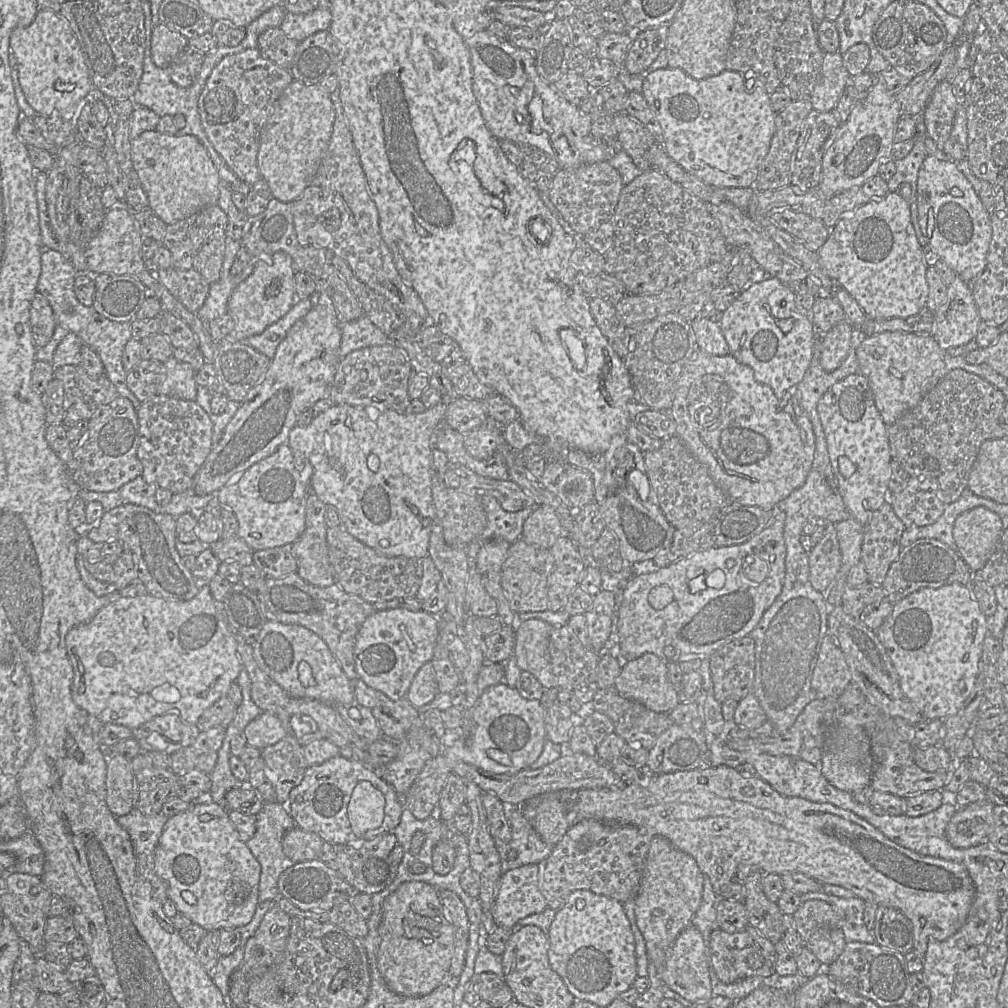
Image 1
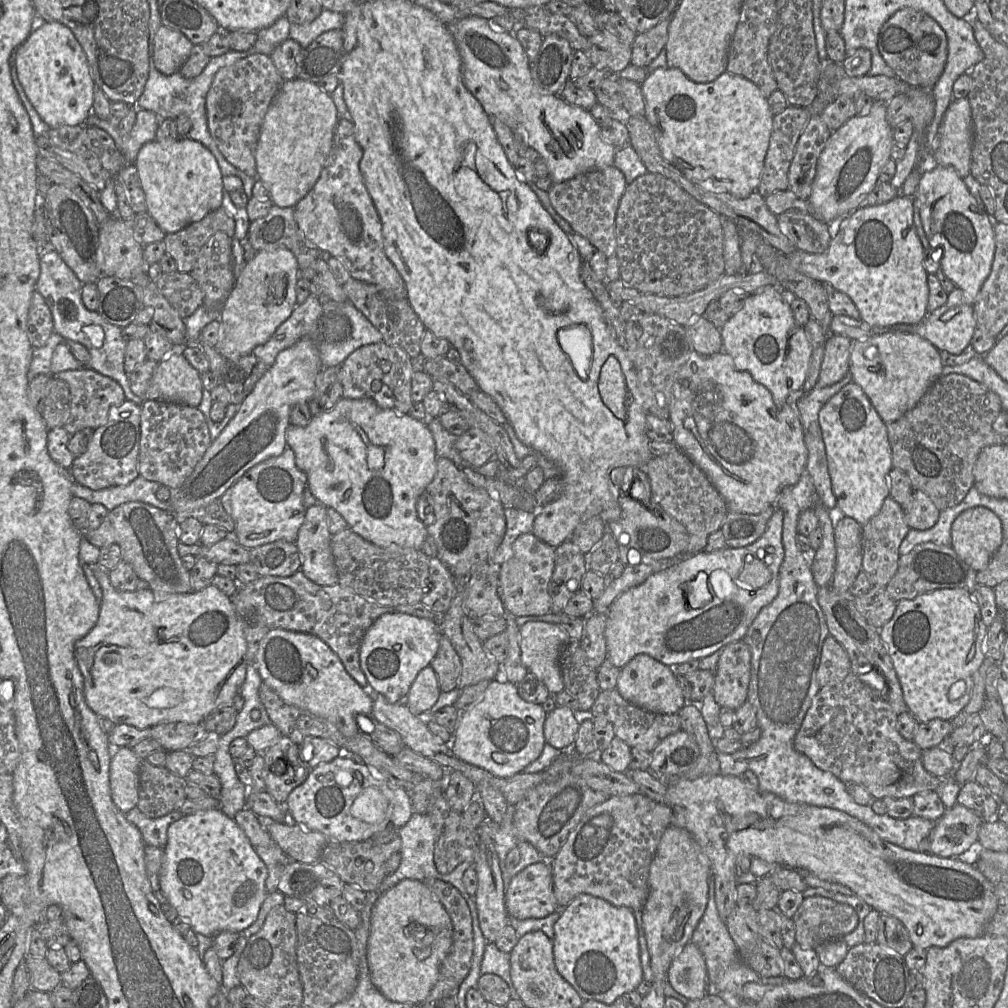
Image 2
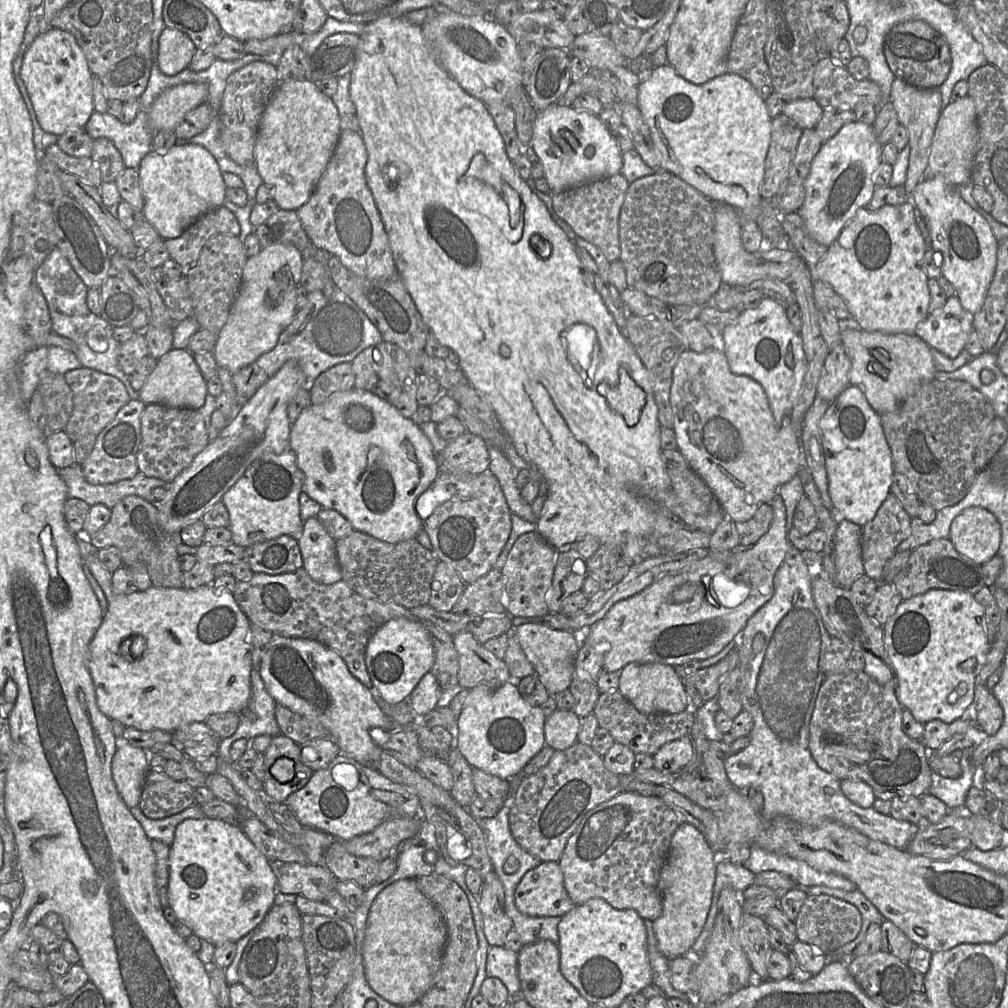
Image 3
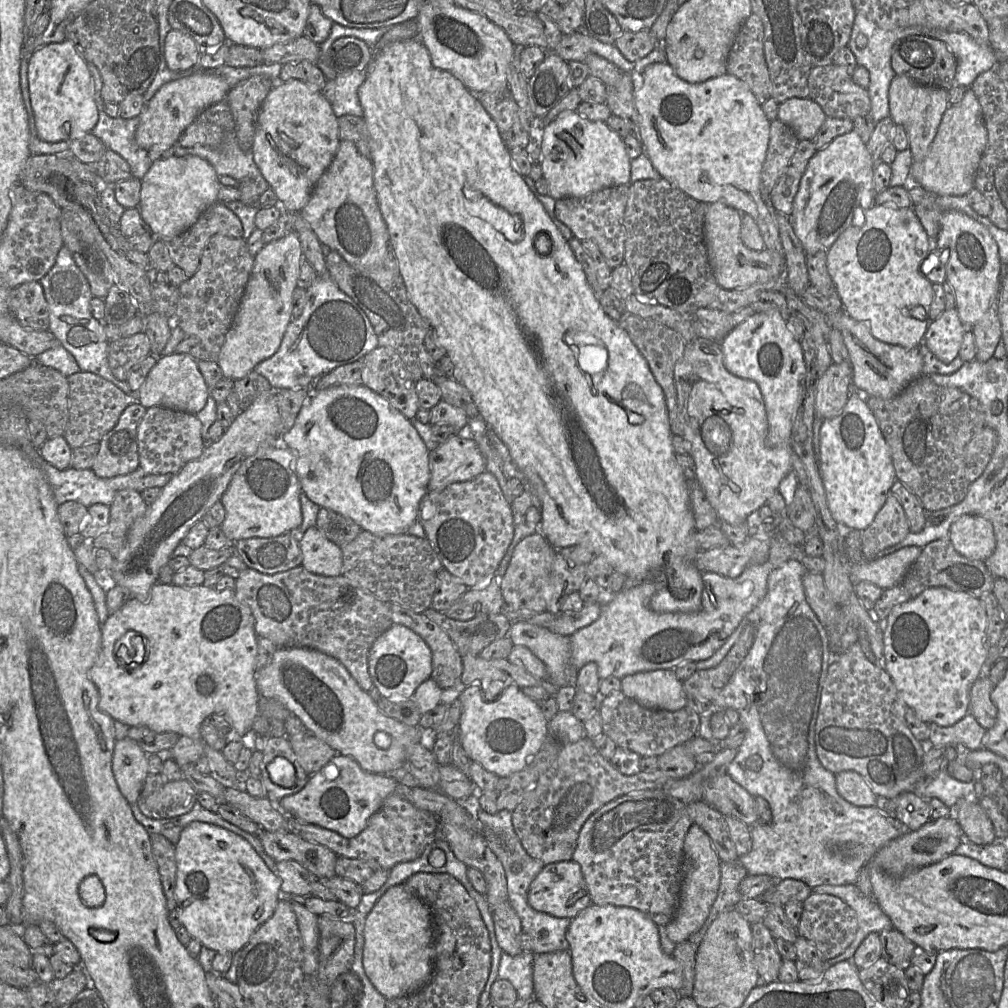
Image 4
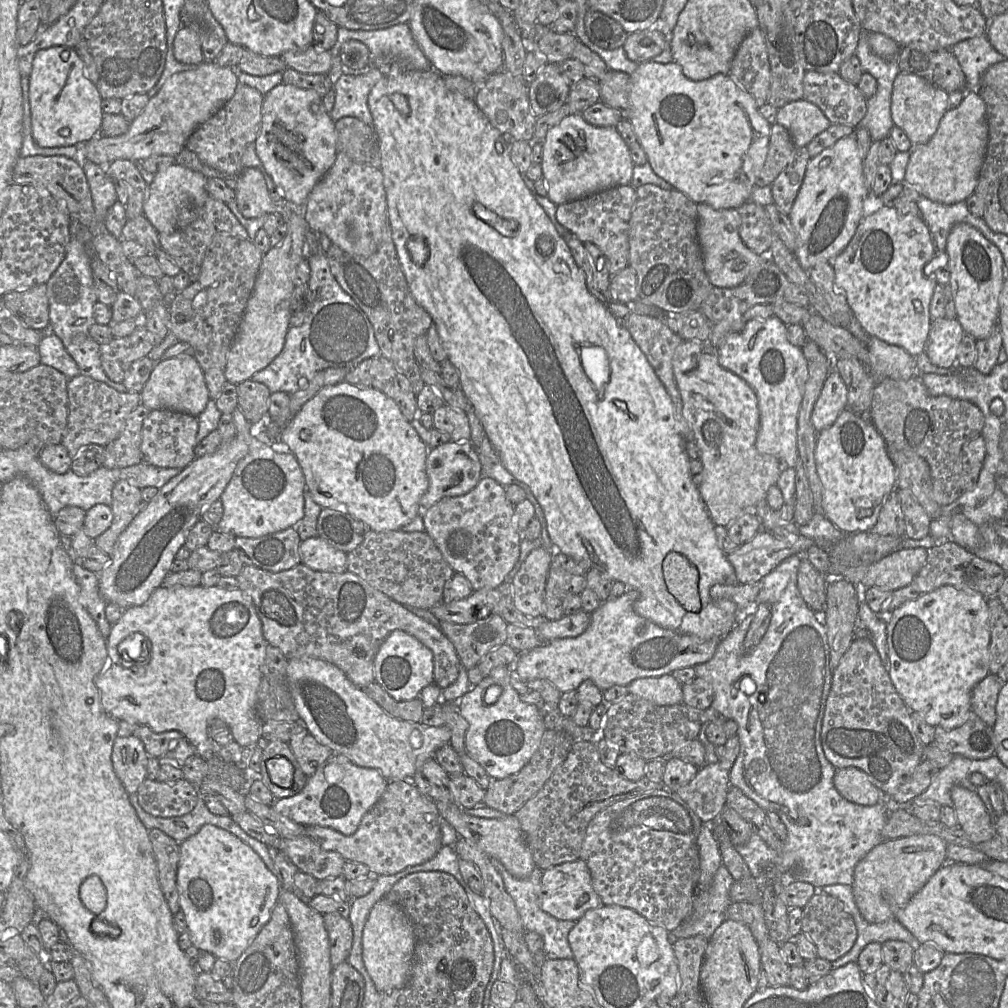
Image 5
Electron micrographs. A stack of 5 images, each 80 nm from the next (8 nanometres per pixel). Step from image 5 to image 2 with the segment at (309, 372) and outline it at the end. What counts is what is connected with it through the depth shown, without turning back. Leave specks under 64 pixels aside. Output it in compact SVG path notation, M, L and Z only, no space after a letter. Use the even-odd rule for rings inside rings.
M311 293L304 303L294 308L292 314L265 344L254 348L253 354L270 367L282 350L303 338L309 338L316 344L322 368L339 367L356 349L383 341L380 331L349 300L345 302L330 300L326 304L321 304L319 297Z

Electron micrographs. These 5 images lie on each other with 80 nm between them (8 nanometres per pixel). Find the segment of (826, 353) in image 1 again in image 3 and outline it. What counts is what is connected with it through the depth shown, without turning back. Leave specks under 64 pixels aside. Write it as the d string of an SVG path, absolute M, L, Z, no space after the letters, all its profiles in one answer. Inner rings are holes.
M839 344L830 350L825 359L817 384L817 396L827 402L832 402L851 385L849 382L850 368L851 362L843 344Z

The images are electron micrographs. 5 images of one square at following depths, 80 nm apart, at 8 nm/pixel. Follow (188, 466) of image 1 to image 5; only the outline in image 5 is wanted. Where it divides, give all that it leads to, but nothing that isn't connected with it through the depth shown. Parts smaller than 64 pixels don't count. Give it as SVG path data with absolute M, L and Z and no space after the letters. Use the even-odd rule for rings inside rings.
M169 409L152 410L143 421L141 431L142 462L160 468L184 469L195 458L197 417Z

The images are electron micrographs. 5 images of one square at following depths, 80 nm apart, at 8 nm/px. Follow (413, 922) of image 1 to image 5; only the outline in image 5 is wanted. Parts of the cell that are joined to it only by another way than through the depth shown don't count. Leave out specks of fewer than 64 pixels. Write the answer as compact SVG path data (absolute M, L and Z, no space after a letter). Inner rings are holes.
M388 899L379 900L364 926L362 955L366 970L380 992L392 992L408 983L414 948L414 929L406 912Z

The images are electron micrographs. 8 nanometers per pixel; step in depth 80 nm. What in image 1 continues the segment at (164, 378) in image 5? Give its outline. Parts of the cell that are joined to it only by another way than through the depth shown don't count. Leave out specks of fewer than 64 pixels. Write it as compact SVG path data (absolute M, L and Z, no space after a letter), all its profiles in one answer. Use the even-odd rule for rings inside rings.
M170 357L165 362L165 367L166 378L158 389L158 394L196 401L196 371L189 364L174 357Z

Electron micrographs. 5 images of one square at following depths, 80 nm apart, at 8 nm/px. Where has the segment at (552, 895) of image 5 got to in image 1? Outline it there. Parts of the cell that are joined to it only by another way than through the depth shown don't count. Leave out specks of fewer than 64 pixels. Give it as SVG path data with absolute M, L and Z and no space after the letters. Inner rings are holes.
M528 864L501 875L492 908L492 917L498 927L512 929L519 920L547 908L538 886L538 870L537 864Z

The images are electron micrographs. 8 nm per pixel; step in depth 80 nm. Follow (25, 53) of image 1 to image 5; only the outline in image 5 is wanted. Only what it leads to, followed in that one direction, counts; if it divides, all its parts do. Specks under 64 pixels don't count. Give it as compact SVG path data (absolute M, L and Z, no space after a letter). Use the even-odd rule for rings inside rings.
M52 46L39 50L29 76L32 136L41 147L74 146L91 140L100 131L103 98L88 79L84 62L75 48Z

